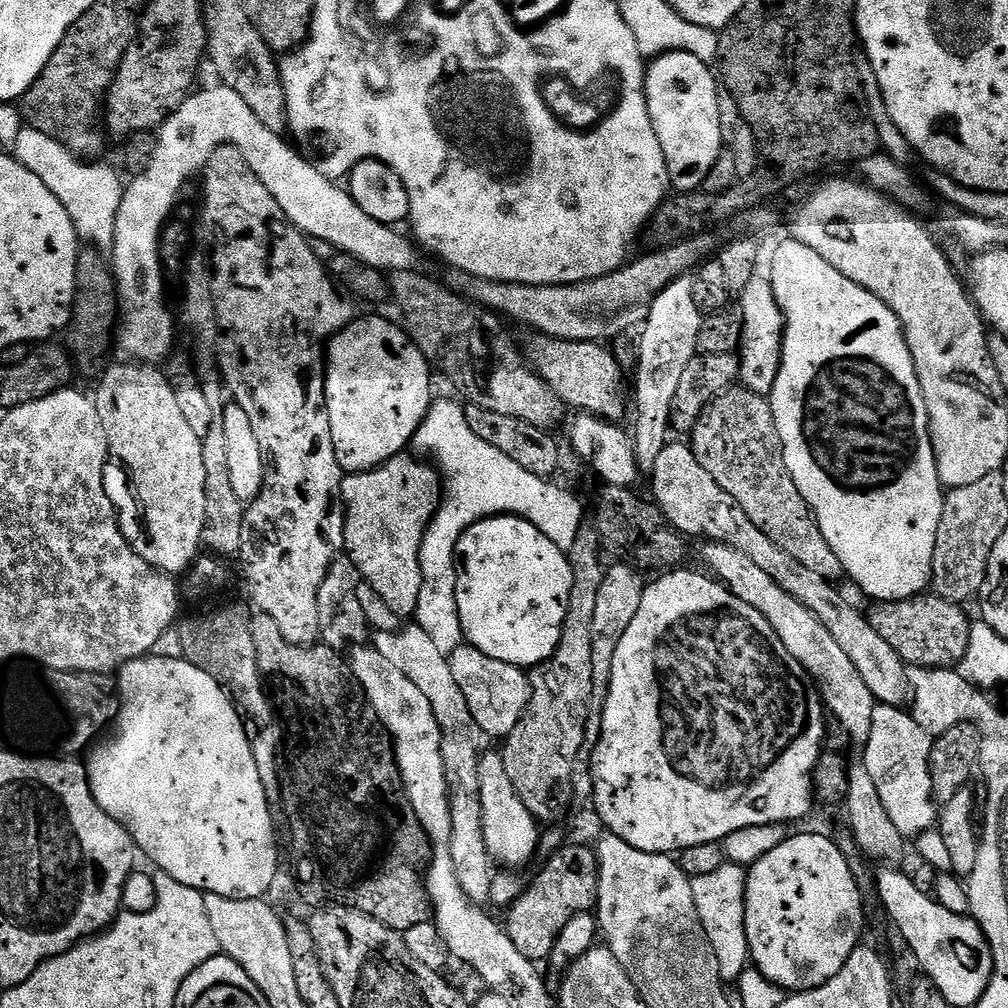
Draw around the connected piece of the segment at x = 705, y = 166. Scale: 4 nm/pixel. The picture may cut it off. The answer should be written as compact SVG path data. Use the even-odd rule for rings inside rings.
M662 53L647 65L644 72L646 106L668 163L669 185L677 193L703 189L704 180L725 147L720 121L721 95L713 69L693 54Z

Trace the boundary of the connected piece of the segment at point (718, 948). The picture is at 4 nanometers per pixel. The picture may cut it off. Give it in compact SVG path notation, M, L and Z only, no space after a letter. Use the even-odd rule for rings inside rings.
M725 862L718 870L705 874L702 878L691 878L694 890L694 906L698 906L698 918L702 918L702 926L710 938L710 946L714 946L714 955L718 957L718 974L726 982L739 981L740 975L750 967L748 955L748 939L746 938L746 886L748 885L748 868L742 864Z

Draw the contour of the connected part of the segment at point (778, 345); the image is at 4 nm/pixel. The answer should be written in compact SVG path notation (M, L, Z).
M764 274L750 278L746 290L739 292L738 300L738 311L742 318L742 338L738 349L739 383L754 394L771 397L784 353L784 315L774 298L771 279Z

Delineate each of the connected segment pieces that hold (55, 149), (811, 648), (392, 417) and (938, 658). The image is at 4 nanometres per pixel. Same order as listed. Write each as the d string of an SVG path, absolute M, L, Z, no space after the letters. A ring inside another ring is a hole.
M27 126L22 128L11 155L19 164L26 166L26 170L38 174L38 178L46 182L46 190L50 190L50 194L54 194L54 198L66 206L66 214L70 214L81 241L88 240L84 242L97 250L111 249L118 206L122 206L125 189L122 180L120 184L121 173L115 167L112 169L108 164L100 164L104 162L89 162L75 156L66 146L62 146L62 142L50 138L50 134L42 134L42 130Z
M708 542L703 545L704 560L708 563L707 571L720 583L725 584L734 595L742 598L746 606L754 606L770 626L774 626L774 634L782 638L782 646L798 658L798 662L808 671L808 675L818 685L818 691L826 705L827 711L832 712L844 723L846 731L852 735L852 744L860 750L865 749L868 739L872 736L874 710L878 705L876 695L870 690L858 672L858 666L850 660L846 650L834 642L834 634L818 622L818 618L798 598L786 594L766 570L754 566L754 562L745 560L744 555L725 544Z
M368 316L365 320L357 318L326 345L324 398L330 418L330 434L334 438L334 454L341 473L368 472L401 455L407 449L404 447L415 441L418 426L422 426L434 403L433 369L407 331L399 323L396 324L380 316Z
M921 594L911 600L880 602L875 607L867 613L870 626L882 634L882 639L900 655L905 665L955 669L964 659L970 646L972 624L961 605L935 594Z

